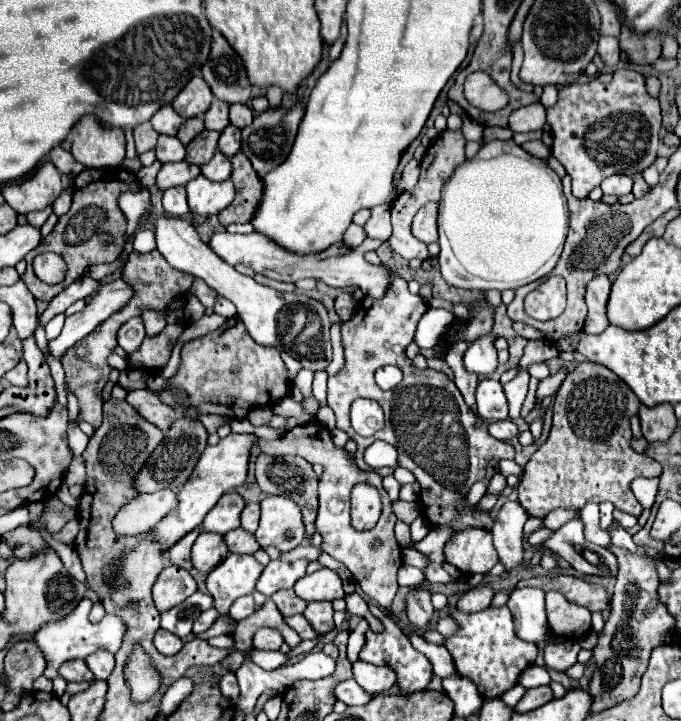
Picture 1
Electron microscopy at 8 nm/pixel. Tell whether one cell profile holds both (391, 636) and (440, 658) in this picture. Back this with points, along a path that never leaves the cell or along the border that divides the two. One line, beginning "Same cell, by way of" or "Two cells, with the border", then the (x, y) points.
Two cells, with the border (397, 622), (401, 630), (409, 637), (411, 644), (431, 661), (434, 674)

